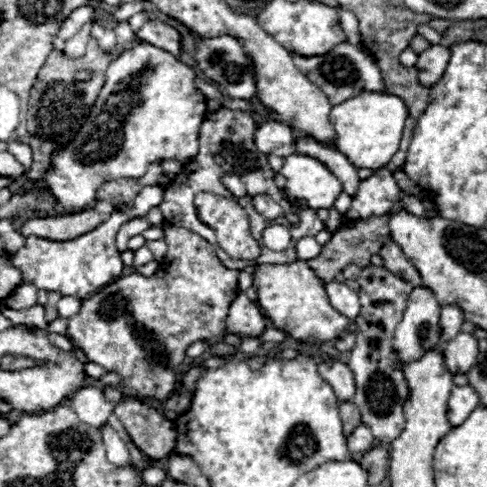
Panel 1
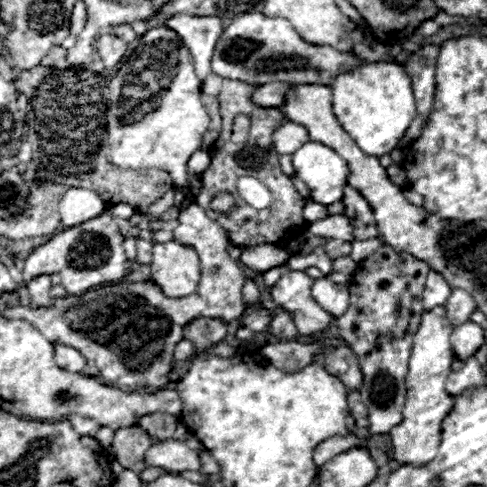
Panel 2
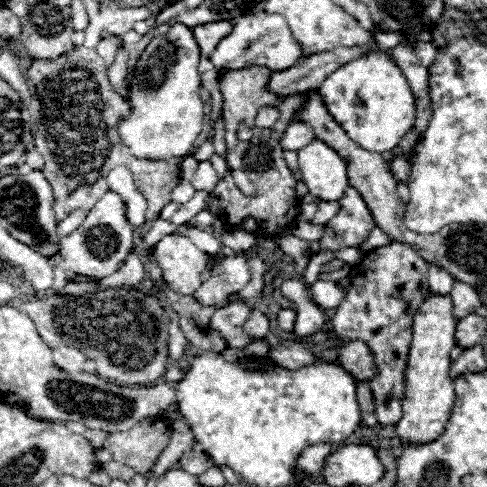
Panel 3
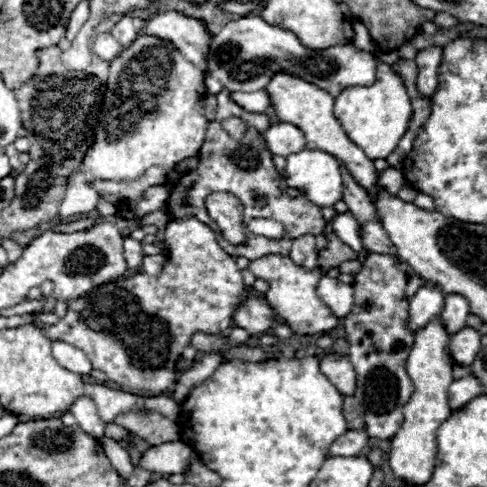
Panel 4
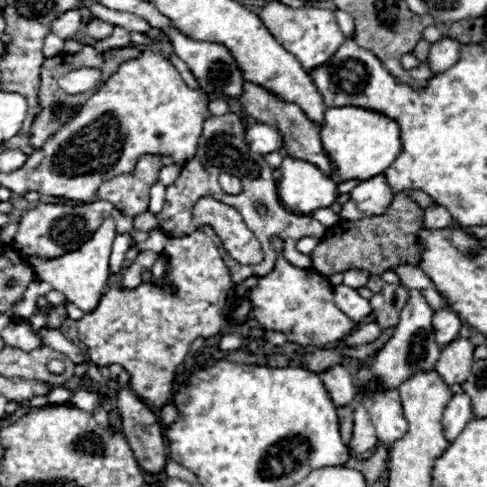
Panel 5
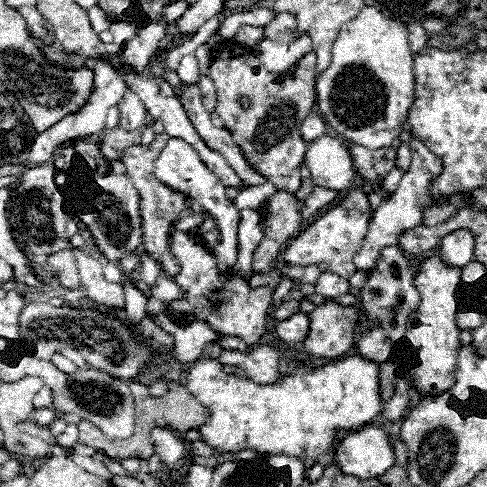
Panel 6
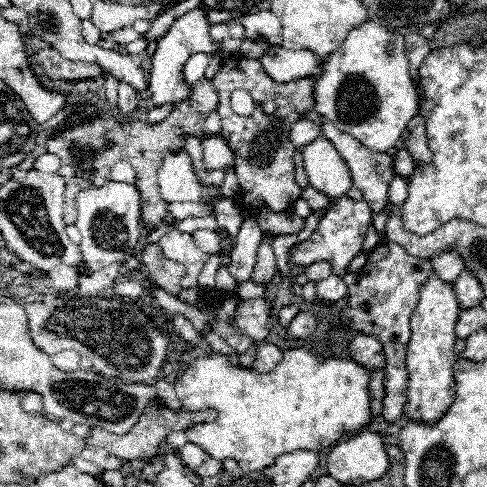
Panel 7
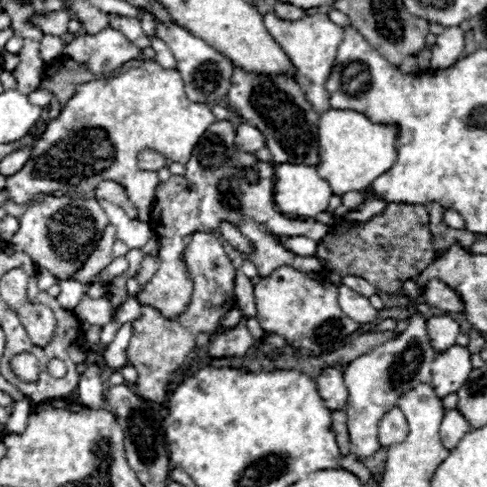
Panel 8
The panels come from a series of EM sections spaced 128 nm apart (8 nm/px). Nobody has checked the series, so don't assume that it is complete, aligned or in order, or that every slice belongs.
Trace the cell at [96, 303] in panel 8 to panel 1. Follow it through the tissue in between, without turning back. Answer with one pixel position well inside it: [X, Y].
[78, 269]

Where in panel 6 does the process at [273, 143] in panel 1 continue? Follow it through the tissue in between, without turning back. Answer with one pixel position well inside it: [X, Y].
[313, 128]

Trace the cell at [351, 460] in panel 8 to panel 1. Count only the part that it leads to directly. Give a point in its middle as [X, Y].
[375, 461]

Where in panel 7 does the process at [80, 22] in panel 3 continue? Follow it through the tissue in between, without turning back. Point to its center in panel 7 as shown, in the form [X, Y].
[81, 5]

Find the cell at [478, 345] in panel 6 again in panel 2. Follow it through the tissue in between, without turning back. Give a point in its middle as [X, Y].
[473, 376]

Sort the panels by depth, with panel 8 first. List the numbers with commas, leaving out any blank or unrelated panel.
8, 5, 1, 4, 2, 3, 7, 6

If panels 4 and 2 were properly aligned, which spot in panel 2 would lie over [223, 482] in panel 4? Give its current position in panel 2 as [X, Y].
[223, 482]

